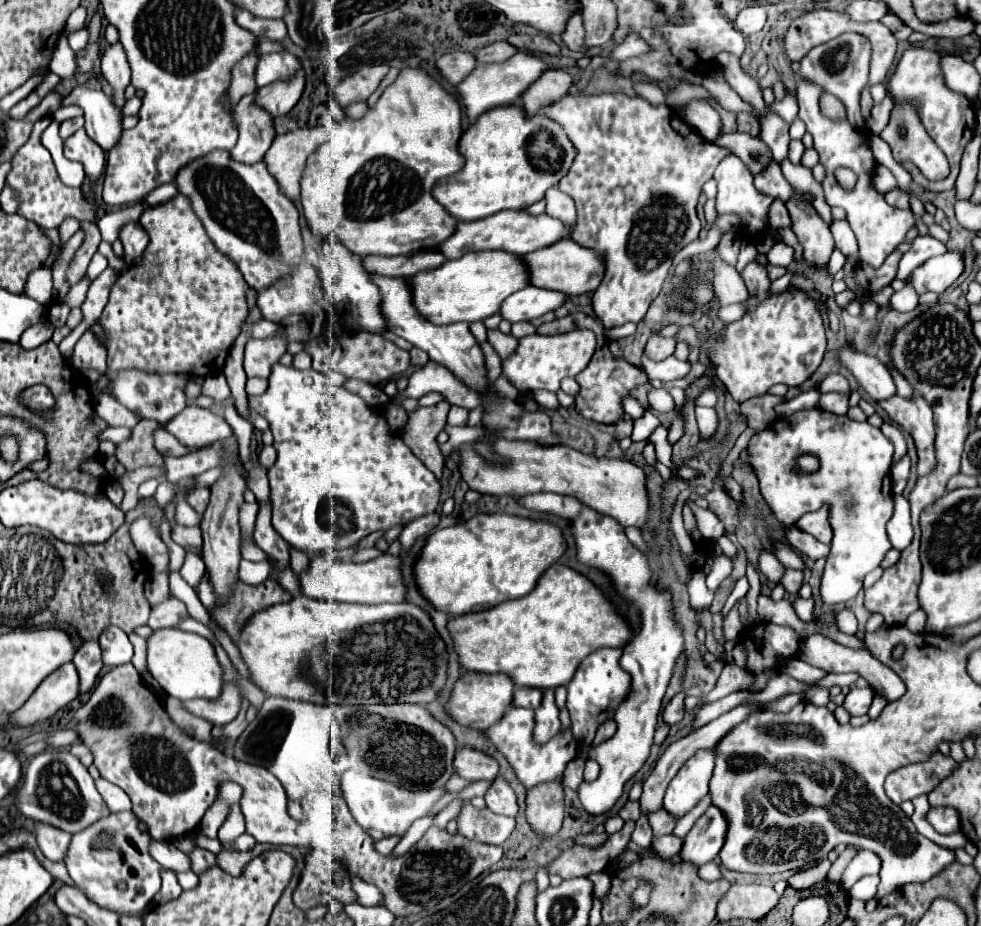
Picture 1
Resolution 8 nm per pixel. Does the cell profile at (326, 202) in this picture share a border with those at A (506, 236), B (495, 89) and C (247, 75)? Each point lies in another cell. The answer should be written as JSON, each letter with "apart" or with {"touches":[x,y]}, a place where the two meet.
{"A":{"touches":[448,237]},"B":{"touches":[459,102]},"C":"apart"}

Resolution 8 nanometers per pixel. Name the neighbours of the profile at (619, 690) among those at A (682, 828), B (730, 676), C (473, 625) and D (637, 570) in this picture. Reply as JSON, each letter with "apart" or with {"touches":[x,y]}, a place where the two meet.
{"A":"apart","B":"apart","C":{"touches":[586,656]},"D":{"touches":[630,681]}}

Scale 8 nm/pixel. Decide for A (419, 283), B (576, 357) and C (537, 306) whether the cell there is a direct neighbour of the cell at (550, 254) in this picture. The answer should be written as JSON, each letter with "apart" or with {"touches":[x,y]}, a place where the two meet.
{"A":{"touches":[526,269]},"B":"apart","C":{"touches":[549,289]}}

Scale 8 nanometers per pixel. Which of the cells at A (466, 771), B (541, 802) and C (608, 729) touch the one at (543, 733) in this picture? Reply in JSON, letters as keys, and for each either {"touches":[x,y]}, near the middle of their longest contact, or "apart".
{"A":"apart","B":"apart","C":"apart"}

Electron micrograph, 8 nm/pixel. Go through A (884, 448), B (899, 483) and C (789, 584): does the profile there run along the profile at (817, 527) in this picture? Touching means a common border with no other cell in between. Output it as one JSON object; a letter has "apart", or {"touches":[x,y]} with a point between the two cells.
{"A":{"touches":[827,518]},"B":"apart","C":"apart"}

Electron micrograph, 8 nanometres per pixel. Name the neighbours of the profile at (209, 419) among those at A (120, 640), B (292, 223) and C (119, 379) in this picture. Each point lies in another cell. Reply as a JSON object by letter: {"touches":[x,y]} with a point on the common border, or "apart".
{"A":"apart","B":"apart","C":{"touches":[175,415]}}

